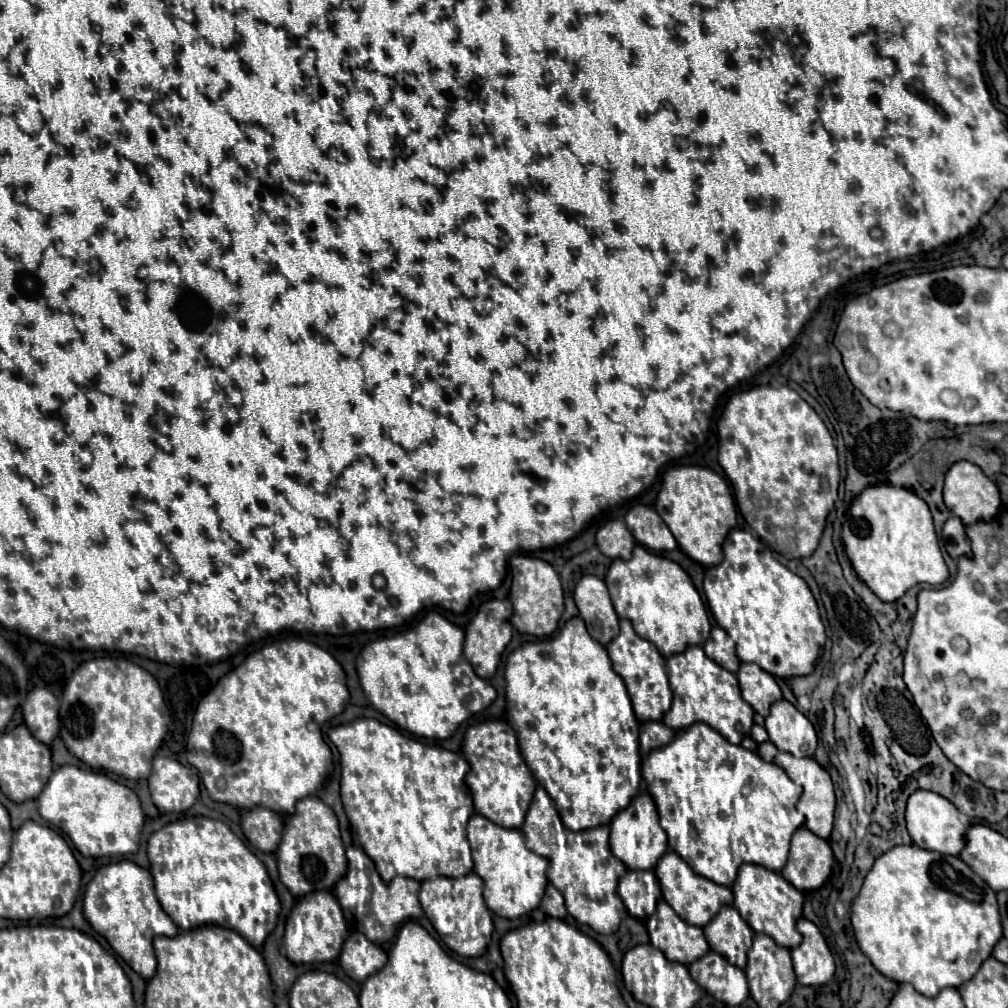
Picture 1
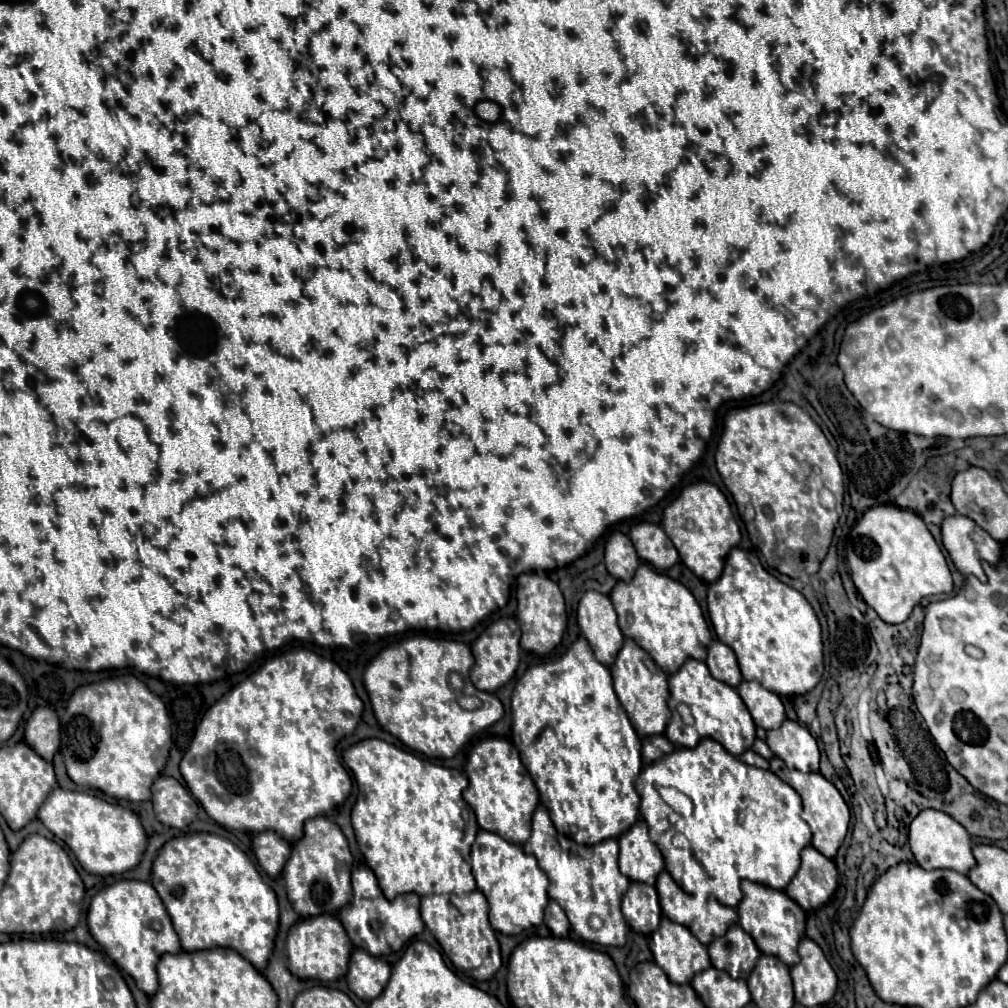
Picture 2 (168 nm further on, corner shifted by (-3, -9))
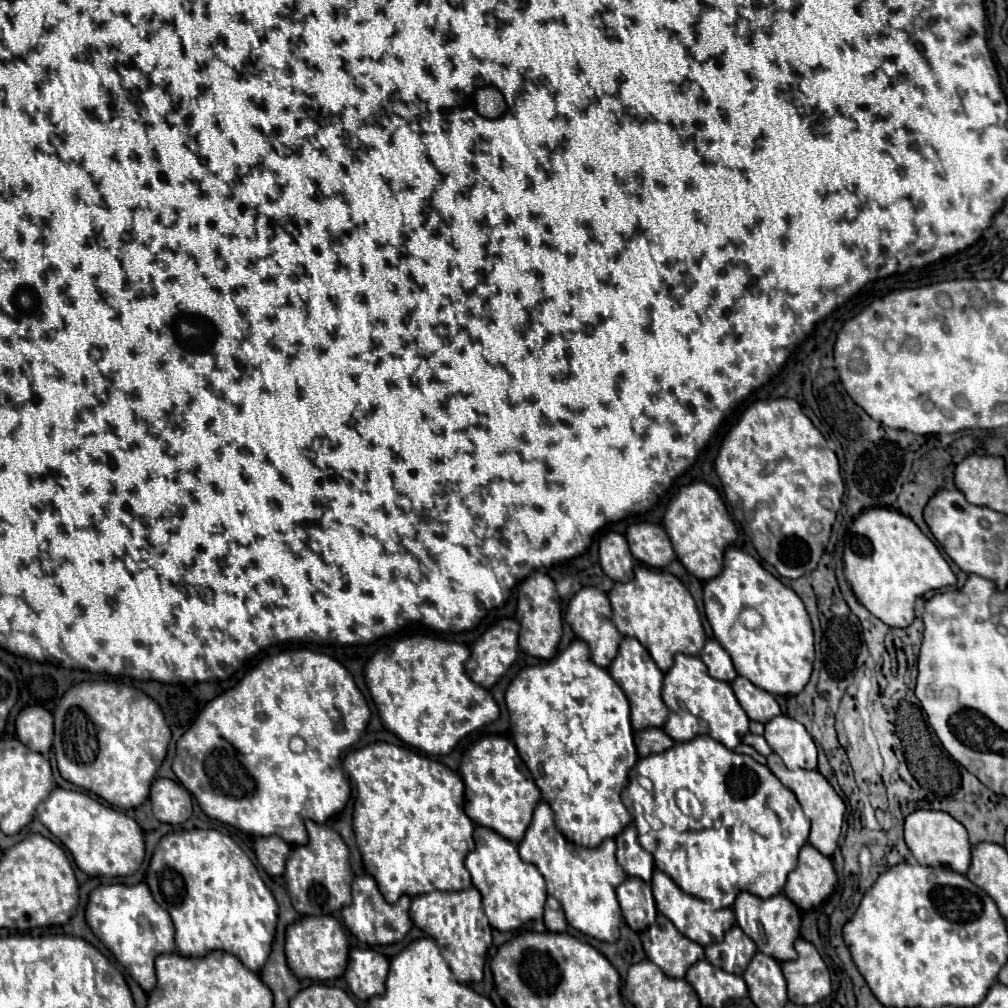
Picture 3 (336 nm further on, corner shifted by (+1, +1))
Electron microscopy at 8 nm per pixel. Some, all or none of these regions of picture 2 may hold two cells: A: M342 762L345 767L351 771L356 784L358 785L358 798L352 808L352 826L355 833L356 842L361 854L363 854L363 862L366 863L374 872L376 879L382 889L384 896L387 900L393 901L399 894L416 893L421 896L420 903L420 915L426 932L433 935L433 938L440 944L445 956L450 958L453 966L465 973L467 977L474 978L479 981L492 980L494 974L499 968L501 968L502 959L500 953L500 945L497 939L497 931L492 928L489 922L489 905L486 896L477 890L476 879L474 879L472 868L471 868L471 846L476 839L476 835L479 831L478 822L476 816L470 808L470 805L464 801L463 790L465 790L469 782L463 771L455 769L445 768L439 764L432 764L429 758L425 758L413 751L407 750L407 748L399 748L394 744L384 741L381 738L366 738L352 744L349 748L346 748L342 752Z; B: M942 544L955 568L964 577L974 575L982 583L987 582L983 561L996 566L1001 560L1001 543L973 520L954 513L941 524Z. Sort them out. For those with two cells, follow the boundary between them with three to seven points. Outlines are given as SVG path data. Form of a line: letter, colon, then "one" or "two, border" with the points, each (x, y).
A: two, border (476, 889), (463, 893), (441, 892), (421, 897)
B: one

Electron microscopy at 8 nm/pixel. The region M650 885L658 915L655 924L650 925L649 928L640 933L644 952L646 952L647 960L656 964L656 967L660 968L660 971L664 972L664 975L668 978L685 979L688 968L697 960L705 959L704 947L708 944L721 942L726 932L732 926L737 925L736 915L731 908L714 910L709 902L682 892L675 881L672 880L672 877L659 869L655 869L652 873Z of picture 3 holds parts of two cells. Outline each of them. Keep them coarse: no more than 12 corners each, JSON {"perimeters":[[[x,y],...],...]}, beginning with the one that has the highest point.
{"perimeters":[[[659,869],[650,885],[657,913],[706,947],[737,925],[733,909],[682,892]],[[658,914],[640,934],[647,960],[685,979],[704,947]]]}

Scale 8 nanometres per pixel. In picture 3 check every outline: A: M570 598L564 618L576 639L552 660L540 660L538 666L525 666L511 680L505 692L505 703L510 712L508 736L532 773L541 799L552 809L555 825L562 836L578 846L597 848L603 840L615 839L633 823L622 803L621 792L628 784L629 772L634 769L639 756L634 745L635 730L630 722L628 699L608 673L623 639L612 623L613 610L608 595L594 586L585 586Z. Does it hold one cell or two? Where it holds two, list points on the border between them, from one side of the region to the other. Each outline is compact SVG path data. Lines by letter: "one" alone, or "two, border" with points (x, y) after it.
A: two, border (576, 639), (581, 639), (587, 645), (589, 658), (594, 663), (607, 669)

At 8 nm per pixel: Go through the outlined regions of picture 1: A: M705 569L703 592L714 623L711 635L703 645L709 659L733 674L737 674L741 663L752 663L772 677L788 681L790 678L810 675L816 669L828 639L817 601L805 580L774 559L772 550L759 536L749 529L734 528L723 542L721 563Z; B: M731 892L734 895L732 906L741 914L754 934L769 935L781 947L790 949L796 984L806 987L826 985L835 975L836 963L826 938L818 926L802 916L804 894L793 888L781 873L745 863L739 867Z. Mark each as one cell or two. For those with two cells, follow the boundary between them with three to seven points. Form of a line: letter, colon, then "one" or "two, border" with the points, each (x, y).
A: two, border (714, 624), (720, 626), (734, 642), (736, 656), (742, 662)
B: two, border (802, 916), (795, 924), (796, 930), (801, 936), (800, 942), (795, 948), (790, 949)

